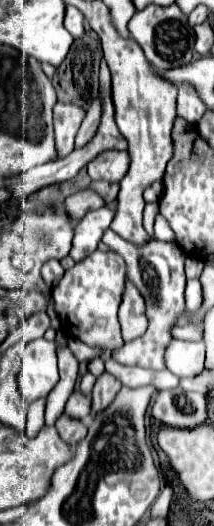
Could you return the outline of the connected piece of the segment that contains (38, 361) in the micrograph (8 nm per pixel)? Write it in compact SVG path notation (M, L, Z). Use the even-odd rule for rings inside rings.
M37 338L23 348L19 360L21 360L19 388L25 402L47 396L55 382L59 380L55 342Z

